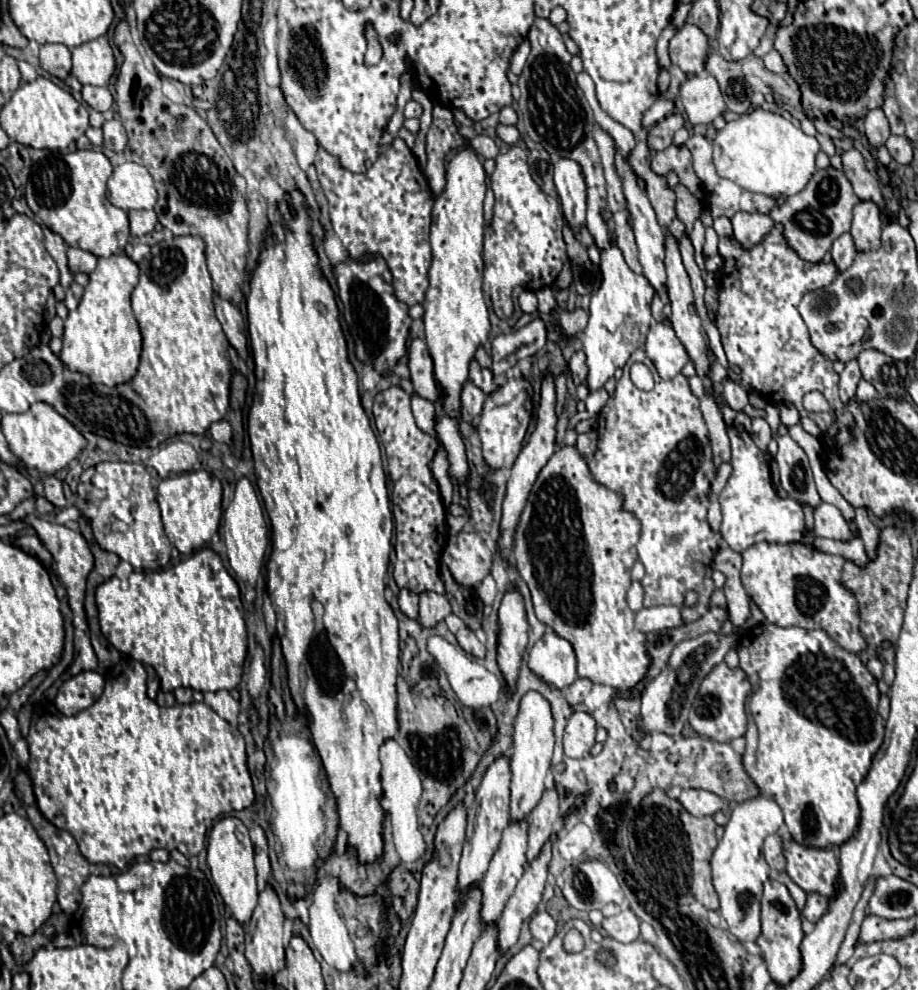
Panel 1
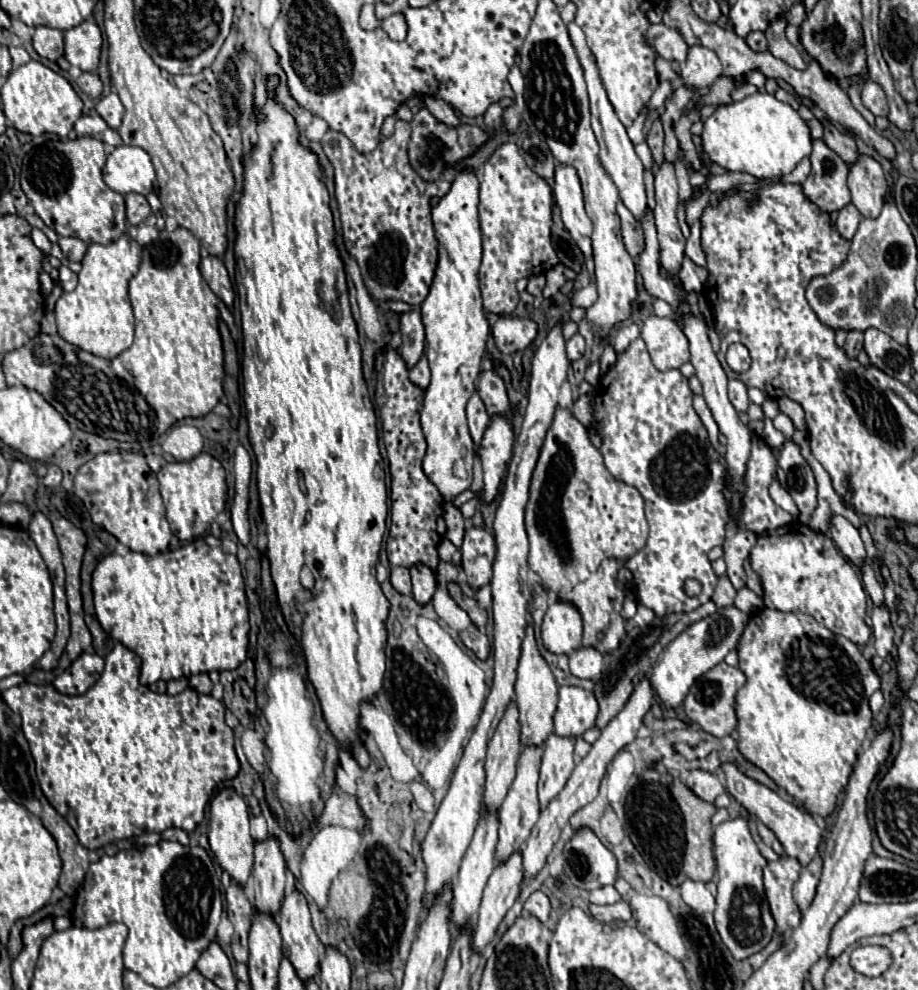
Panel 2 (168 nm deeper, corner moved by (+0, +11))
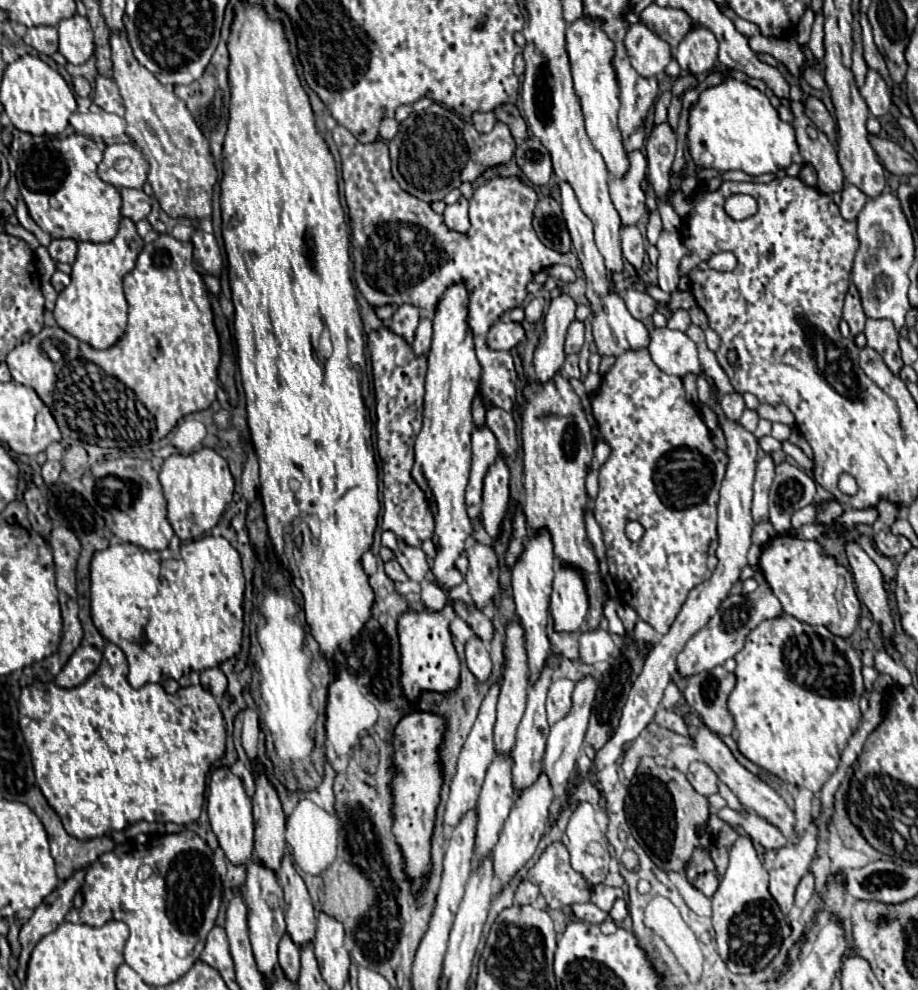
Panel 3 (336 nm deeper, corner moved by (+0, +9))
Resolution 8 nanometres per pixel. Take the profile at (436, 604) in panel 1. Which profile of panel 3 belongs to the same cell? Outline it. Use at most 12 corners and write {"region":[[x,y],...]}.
{"region":[[393,532],[383,546],[393,548],[405,574],[423,582],[431,570],[421,548],[405,546]]}

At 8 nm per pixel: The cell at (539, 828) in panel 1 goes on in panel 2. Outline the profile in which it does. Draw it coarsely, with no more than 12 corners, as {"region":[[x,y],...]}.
{"region":[[549,734],[543,744],[539,802],[569,780],[575,738]]}

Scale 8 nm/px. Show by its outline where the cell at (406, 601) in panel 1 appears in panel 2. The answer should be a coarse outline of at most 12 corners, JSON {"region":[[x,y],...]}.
{"region":[[391,568],[389,580],[401,594],[411,594],[407,568]]}

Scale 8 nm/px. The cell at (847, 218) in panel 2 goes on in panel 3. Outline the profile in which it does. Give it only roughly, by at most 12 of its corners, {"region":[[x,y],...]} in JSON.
{"region":[[847,184],[843,188],[841,216],[855,222],[867,202],[861,190]]}

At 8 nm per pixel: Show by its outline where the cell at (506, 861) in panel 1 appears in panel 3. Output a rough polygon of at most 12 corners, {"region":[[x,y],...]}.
{"region":[[547,662],[529,686],[527,710],[511,750],[517,796],[543,770],[549,724]]}

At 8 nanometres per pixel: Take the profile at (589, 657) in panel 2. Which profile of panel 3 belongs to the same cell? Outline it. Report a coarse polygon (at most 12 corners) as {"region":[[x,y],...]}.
{"region":[[583,630],[579,658],[583,664],[607,660],[615,650],[609,632]]}

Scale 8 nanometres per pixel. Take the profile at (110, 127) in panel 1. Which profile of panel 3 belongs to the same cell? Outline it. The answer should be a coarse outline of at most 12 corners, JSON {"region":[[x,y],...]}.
{"region":[[97,76],[95,104],[123,116],[123,100],[111,78]]}

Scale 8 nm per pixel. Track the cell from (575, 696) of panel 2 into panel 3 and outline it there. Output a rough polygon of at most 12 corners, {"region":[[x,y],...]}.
{"region":[[555,680],[547,692],[547,720],[559,722],[573,706],[571,680]]}

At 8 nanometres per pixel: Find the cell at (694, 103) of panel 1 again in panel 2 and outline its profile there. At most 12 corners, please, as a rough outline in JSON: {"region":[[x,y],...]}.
{"region":[[689,46],[681,78],[709,88],[723,68],[705,46]]}

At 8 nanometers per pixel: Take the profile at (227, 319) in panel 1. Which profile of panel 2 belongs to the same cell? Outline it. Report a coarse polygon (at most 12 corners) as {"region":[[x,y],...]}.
{"region":[[203,256],[199,270],[209,288],[233,308],[235,294],[223,260]]}

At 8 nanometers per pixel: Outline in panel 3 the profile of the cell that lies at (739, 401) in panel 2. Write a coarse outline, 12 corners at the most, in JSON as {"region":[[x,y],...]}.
{"region":[[739,392],[721,396],[727,418],[739,420],[745,400]]}

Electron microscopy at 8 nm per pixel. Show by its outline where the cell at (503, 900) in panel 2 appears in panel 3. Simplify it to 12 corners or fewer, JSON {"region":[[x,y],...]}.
{"region":[[545,774],[513,804],[493,872],[501,886],[531,860],[555,792]]}

